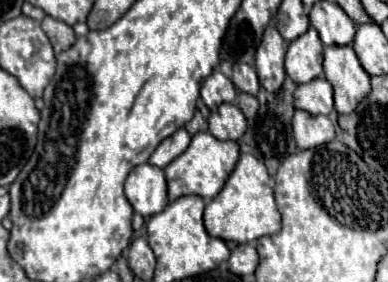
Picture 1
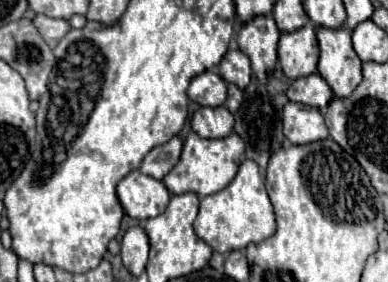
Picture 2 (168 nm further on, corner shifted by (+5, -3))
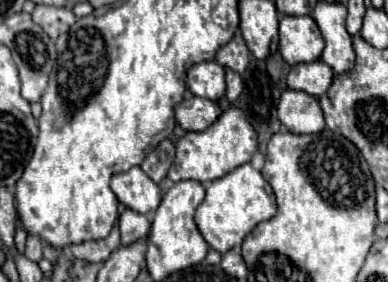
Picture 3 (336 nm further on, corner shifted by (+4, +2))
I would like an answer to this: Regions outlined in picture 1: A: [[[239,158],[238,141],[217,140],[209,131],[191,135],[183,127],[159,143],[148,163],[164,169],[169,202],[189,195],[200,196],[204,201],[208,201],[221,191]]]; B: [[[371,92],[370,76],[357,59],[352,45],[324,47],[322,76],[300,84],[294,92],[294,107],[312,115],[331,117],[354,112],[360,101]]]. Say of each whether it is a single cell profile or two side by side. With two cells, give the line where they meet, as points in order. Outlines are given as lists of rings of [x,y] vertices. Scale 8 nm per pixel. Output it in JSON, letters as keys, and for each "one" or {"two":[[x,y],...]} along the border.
{"A":{"two":[[192,135],[188,146],[163,168]]},"B":{"two":[[323,74],[332,87],[334,113]]}}

